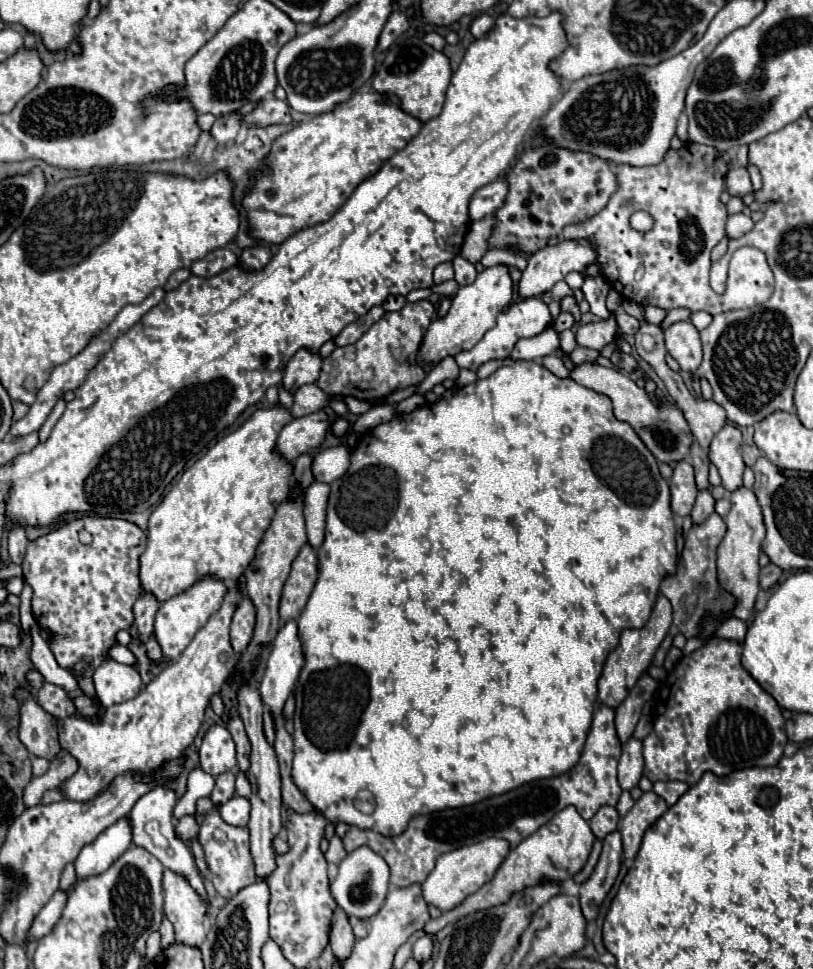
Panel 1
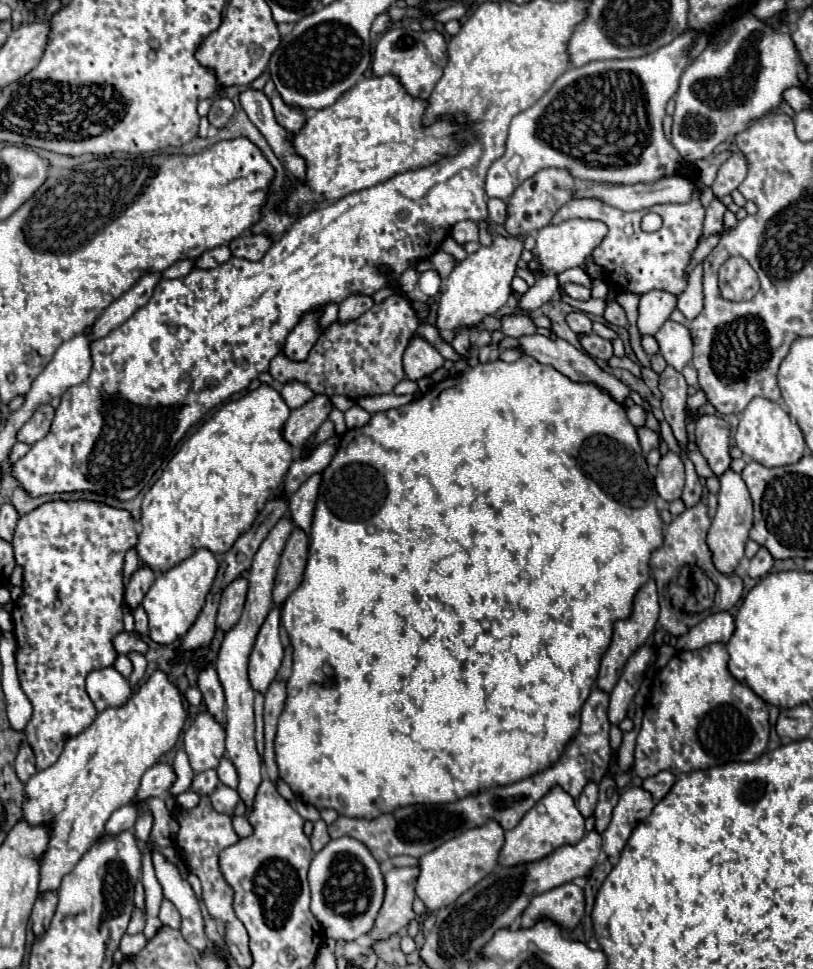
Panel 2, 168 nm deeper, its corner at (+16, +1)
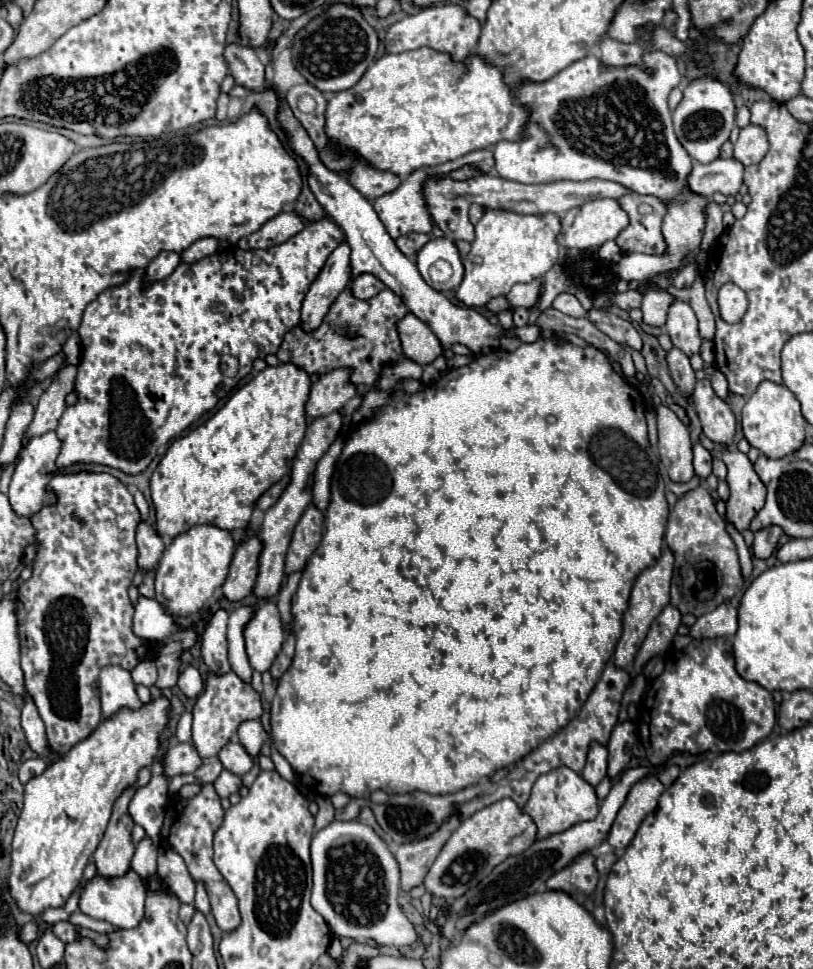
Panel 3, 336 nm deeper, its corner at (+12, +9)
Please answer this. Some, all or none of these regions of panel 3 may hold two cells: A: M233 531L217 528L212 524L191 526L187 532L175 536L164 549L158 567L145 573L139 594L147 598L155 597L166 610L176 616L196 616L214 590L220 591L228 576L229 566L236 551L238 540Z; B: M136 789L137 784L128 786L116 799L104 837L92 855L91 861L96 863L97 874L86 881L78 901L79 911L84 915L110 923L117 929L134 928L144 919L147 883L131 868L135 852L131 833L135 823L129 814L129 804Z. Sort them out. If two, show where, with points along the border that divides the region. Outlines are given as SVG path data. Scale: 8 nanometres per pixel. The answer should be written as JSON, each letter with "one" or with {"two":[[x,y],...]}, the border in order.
{"A":{"two":[[157,568],[154,580],[155,596]]},"B":{"two":[[130,868],[121,875],[111,877],[97,873]]}}

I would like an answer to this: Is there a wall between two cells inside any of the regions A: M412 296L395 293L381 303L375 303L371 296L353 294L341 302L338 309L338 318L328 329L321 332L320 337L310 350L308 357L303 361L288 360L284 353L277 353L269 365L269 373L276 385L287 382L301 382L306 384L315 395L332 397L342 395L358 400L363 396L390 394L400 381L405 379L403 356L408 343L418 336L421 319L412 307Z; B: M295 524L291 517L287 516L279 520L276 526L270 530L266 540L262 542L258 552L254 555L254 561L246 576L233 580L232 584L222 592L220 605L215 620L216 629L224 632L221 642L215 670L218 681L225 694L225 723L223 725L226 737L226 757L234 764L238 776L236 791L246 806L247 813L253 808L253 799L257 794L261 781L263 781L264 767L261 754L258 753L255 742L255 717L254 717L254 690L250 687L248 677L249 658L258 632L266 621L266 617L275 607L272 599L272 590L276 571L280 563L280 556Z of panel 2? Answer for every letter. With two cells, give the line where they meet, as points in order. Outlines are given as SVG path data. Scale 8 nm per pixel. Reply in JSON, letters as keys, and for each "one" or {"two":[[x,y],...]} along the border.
{"A":{"two":[[374,302],[352,321],[345,323],[336,321]]},"B":{"two":[[246,576],[248,588],[243,610],[236,623],[225,634]]}}

